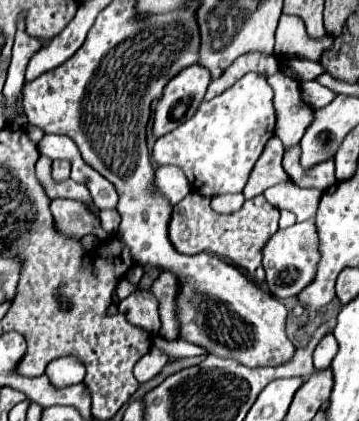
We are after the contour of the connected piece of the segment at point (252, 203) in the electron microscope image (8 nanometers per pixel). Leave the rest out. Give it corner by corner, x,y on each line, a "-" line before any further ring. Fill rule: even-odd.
187,196
173,208
169,222
169,238
181,254
197,254
209,250
219,258
229,258
235,266
249,272
257,282
265,282
265,272
261,266
261,246
279,229
280,211
263,198
255,196
245,200
243,208
233,214
217,214
209,206
209,198

